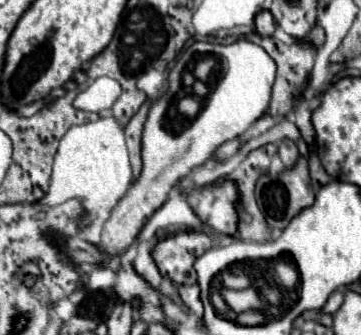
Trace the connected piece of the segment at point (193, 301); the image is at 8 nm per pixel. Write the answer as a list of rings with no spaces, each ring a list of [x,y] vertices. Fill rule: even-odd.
[[[183,285],[183,287],[179,287],[179,295],[181,295],[181,299],[185,301],[185,305],[191,307],[191,311],[193,311],[197,317],[203,315],[203,311],[201,311],[203,307],[201,307],[201,299],[199,299],[199,285],[191,285],[191,287]]]

